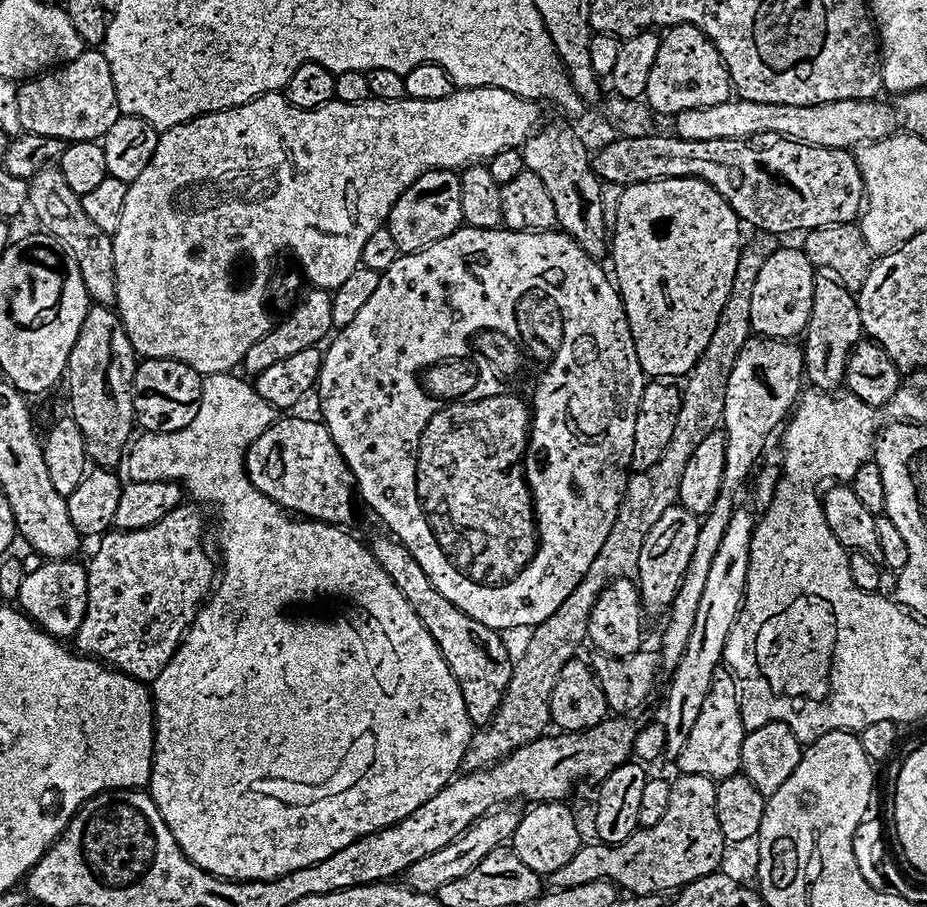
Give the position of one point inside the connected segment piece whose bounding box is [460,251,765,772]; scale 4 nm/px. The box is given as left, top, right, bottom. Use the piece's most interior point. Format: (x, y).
(524, 715)

